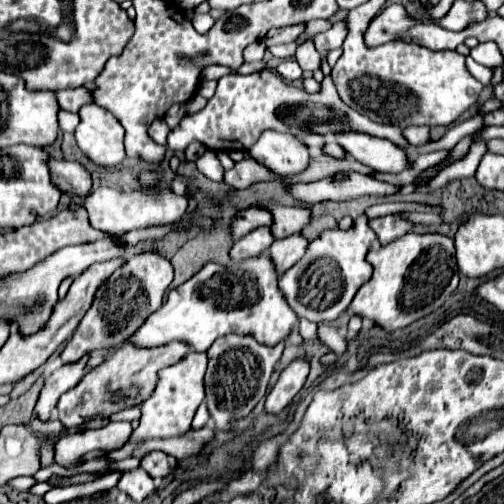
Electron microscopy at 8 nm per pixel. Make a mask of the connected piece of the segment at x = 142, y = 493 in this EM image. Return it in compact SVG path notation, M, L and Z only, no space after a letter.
M140 468L124 472L118 480L118 490L126 492L134 502L142 502L144 498L148 498L154 492L154 488L154 480Z

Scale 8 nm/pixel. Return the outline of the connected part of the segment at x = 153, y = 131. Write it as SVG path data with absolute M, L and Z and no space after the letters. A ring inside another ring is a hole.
M164 118L154 120L148 129L148 135L160 145L166 144L167 135L169 132L170 128L166 124Z

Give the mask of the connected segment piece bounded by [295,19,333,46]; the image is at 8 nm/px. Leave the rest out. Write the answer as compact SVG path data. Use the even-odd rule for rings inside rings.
M324 19L311 20L306 23L305 30L296 39L296 44L299 46L305 42L308 38L314 37L319 33L323 33L330 29L333 25Z

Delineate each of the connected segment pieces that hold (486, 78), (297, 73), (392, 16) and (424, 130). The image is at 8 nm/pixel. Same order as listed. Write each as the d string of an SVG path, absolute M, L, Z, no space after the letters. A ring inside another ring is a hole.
M471 56L466 57L466 67L468 71L482 84L486 84L486 82L490 82L492 78L493 67L485 67L482 66L471 58Z
M282 60L282 64L276 68L276 72L288 82L294 82L294 80L302 78L302 70L300 70L296 60Z
M392 4L388 8L384 8L380 14L376 14L370 22L370 26L364 32L364 44L368 48L380 46L390 42L396 32L408 30L408 26L414 26L418 20L410 20L408 12L404 10L404 6L400 4Z
M410 126L410 128L402 130L402 136L404 136L404 140L408 140L408 144L420 146L420 144L430 142L430 134L428 132L430 132L428 126Z

